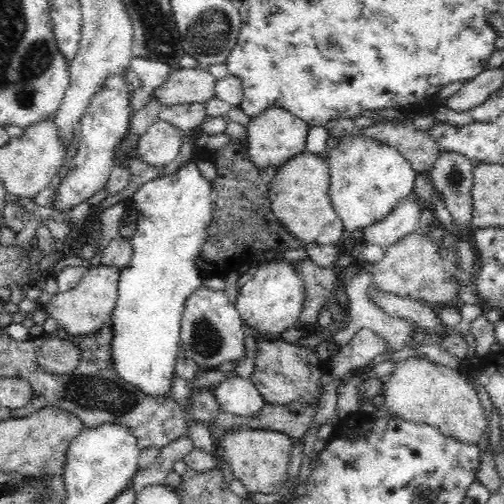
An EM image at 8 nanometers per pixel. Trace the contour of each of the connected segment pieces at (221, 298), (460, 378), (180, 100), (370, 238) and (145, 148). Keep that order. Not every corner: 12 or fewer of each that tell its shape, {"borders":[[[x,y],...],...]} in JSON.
{"borders":[[[217,283],[186,299],[185,357],[202,370],[246,356],[244,324]],[[408,357],[383,385],[386,409],[480,446],[487,422],[458,370]],[[177,67],[150,94],[167,108],[215,96],[209,68]],[[412,193],[384,220],[363,228],[366,245],[386,249],[416,230]],[[156,119],[137,142],[153,168],[178,156],[184,131]]]}

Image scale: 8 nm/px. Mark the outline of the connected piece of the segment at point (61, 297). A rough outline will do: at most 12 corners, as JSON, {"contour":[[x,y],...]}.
{"contour":[[91,265],[44,307],[60,328],[86,336],[110,323],[120,269]]}

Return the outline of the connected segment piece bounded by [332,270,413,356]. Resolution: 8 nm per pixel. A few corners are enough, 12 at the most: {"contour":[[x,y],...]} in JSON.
{"contour":[[371,274],[348,284],[349,323],[332,338],[349,343],[360,328],[387,342],[388,356],[402,350],[412,321],[390,316],[368,298]]}

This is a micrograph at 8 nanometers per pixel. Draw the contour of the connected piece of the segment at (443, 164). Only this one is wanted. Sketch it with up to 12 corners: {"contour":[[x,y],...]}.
{"contour":[[441,151],[427,172],[454,224],[471,229],[474,169]]}

